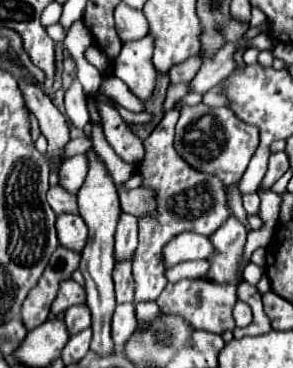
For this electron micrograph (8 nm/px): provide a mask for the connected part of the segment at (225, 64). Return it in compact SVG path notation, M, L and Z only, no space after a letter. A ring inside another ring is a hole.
M228 42L212 60L206 60L200 66L198 74L190 80L188 92L204 94L212 86L216 86L220 80L224 80L226 76L230 76L230 72L234 72L234 68L236 68L236 64L232 60L232 54L236 52L236 48L238 48L238 44Z

